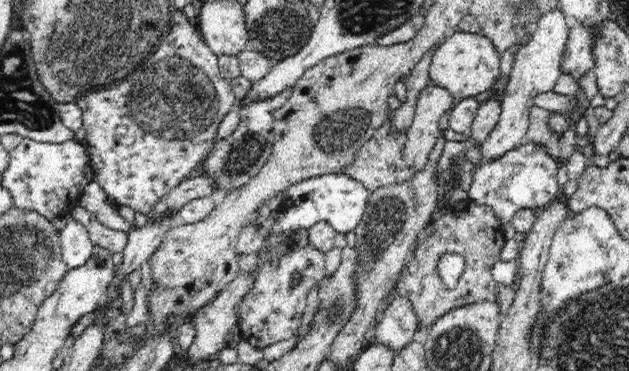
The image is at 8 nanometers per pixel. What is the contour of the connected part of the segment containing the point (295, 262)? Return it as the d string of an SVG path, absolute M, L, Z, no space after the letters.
M307 243L271 258L258 268L253 288L243 296L239 305L238 326L242 338L262 349L294 336L301 326L309 292L325 278L324 262L323 252Z

